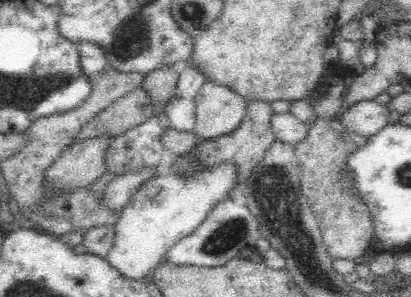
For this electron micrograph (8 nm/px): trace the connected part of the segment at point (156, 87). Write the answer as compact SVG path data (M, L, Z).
M168 63L150 70L142 86L146 86L152 92L154 101L170 101L177 95L178 83L180 73L176 69L176 63Z

